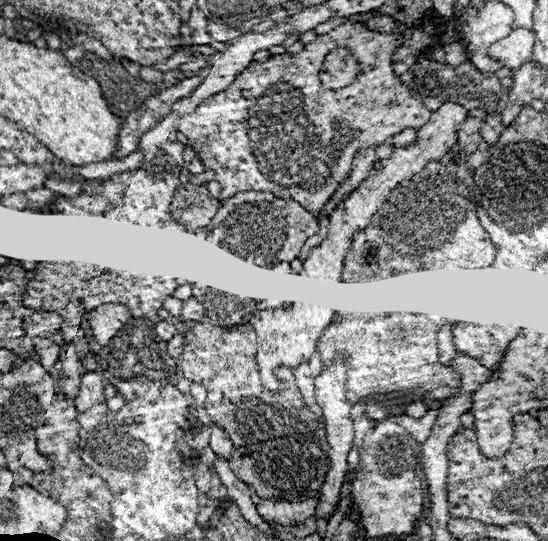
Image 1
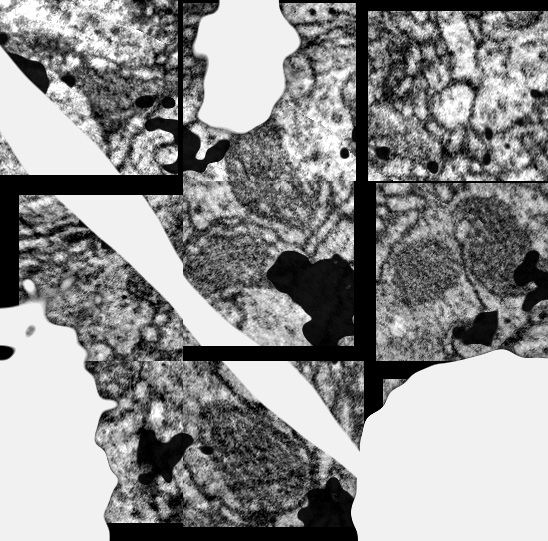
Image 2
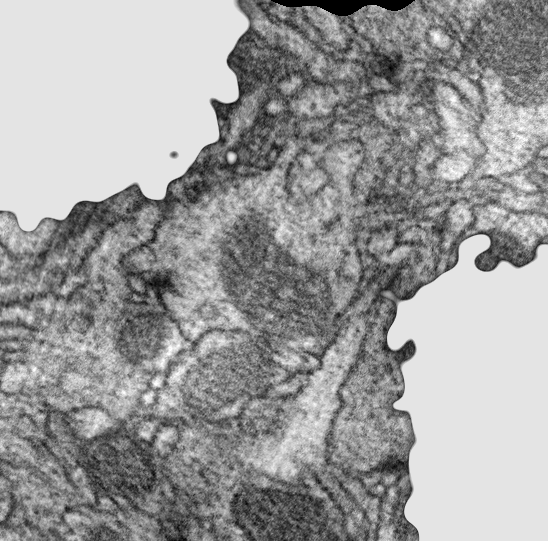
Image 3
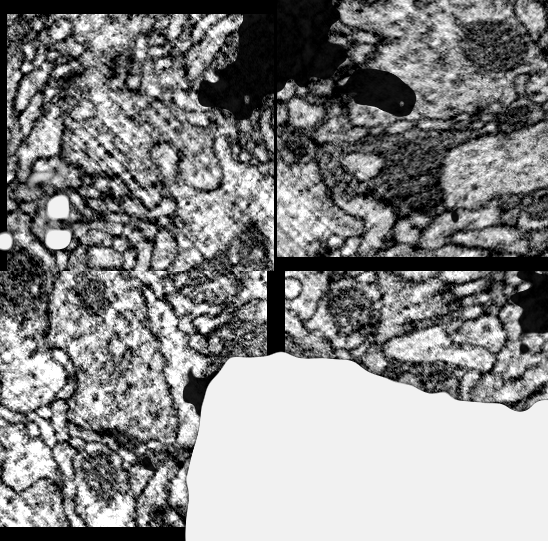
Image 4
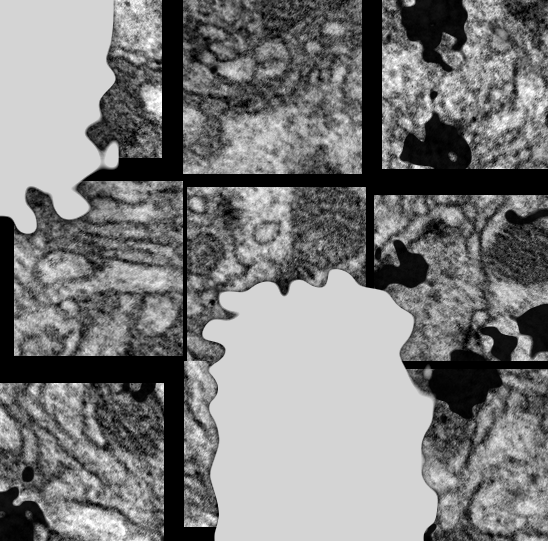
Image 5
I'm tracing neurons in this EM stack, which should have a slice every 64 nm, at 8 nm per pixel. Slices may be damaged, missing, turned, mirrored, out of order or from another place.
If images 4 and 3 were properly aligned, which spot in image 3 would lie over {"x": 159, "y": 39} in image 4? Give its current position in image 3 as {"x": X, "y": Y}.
{"x": 350, "y": 43}

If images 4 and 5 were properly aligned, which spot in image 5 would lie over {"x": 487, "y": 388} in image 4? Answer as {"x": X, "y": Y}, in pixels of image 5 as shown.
{"x": 53, "y": 319}

